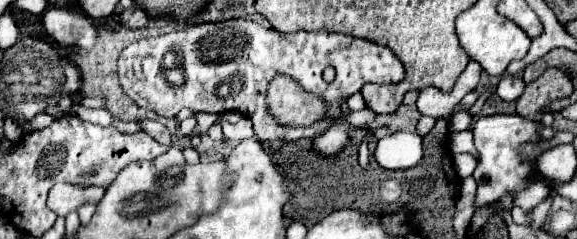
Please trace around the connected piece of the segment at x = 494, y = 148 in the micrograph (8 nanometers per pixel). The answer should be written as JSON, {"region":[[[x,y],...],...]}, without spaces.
{"region":[[[497,114],[497,116],[485,116],[479,118],[473,124],[473,136],[475,136],[475,148],[479,152],[479,164],[475,168],[475,180],[479,184],[475,197],[475,207],[479,208],[486,204],[498,201],[506,193],[513,196],[513,206],[519,206],[523,210],[535,208],[541,200],[545,200],[551,192],[547,184],[541,180],[531,180],[535,176],[533,160],[521,156],[521,146],[523,144],[535,144],[539,142],[539,124],[525,120],[517,114],[507,116],[507,114]]]}

